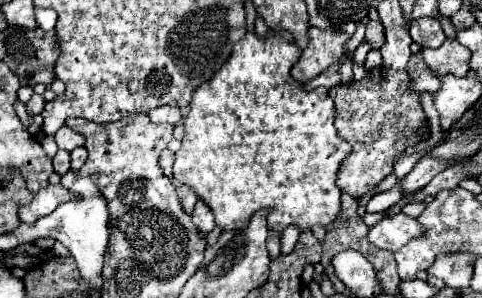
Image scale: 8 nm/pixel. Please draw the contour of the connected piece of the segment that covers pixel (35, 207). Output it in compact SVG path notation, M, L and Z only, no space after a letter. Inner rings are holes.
M50 184L50 186L46 186L44 190L40 190L30 204L20 206L18 216L20 216L22 222L34 224L38 218L48 216L48 214L54 212L60 204L64 204L64 202L68 202L68 200L74 200L74 198L76 198L76 194L70 192L68 188L64 188L64 186L60 186L60 184L58 184L58 186L52 186L52 184Z

